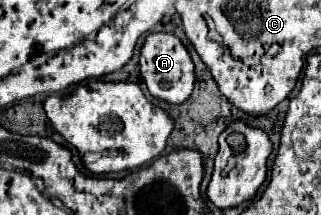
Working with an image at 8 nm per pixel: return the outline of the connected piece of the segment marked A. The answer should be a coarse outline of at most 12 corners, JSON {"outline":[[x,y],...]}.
{"outline":[[153,32],[139,54],[151,96],[189,98],[195,64],[171,32]]}

